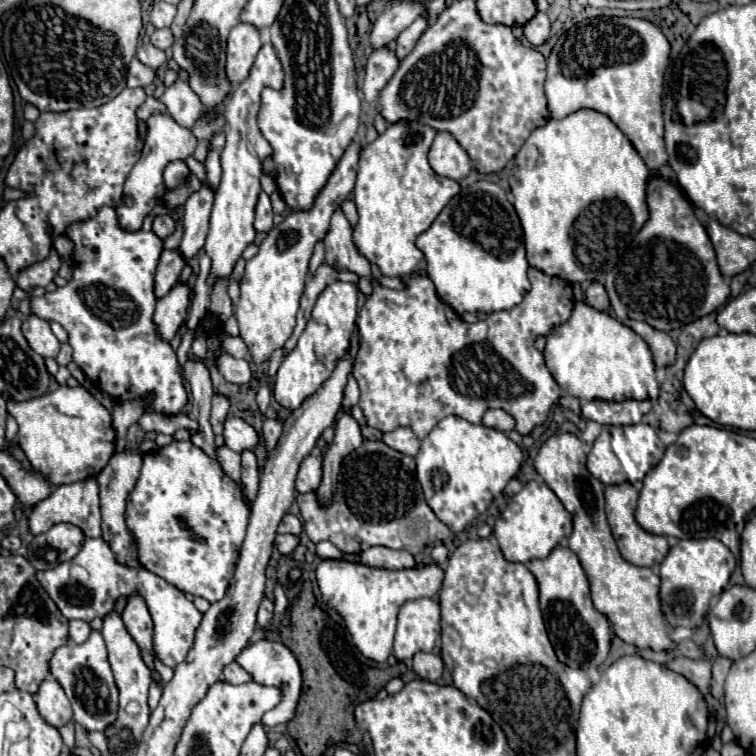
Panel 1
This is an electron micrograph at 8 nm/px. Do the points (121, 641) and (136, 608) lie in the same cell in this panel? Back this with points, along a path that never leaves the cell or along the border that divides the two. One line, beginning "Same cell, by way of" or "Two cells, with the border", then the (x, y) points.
Two cells, with the border (121, 614), (129, 634), (135, 639), (138, 647), (141, 647), (142, 659), (149, 666), (150, 671), (152, 671), (154, 680)

